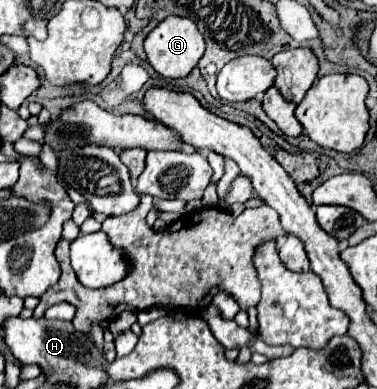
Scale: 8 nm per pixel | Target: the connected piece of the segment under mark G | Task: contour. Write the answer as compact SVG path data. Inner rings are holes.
M168 16L148 34L144 50L146 50L146 62L156 70L156 74L160 74L166 80L178 80L186 78L198 64L198 60L204 56L204 38L192 20L180 16Z

